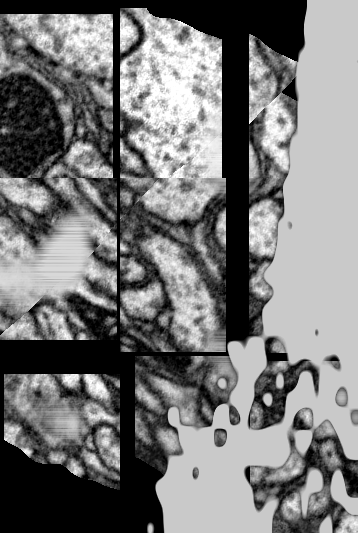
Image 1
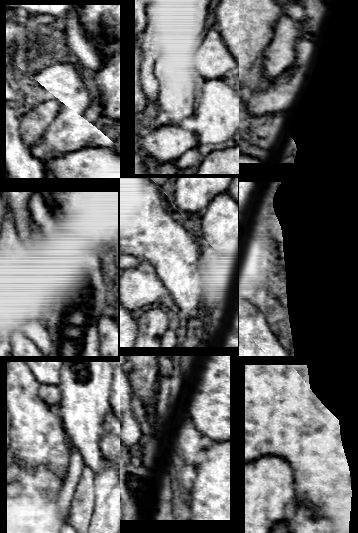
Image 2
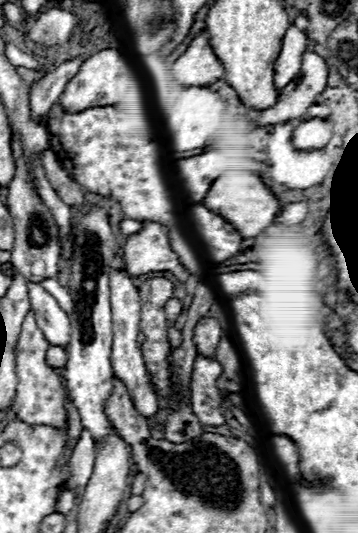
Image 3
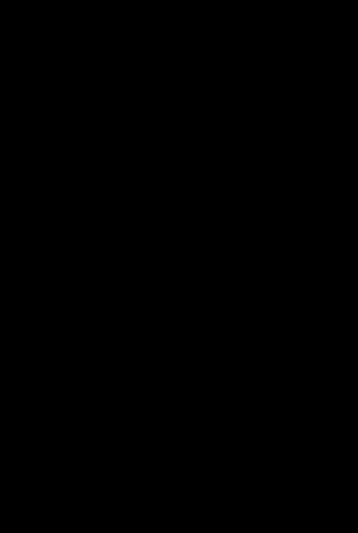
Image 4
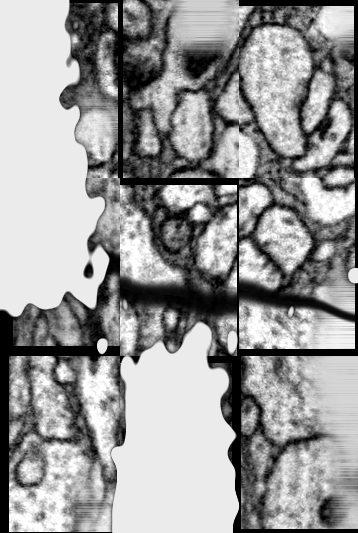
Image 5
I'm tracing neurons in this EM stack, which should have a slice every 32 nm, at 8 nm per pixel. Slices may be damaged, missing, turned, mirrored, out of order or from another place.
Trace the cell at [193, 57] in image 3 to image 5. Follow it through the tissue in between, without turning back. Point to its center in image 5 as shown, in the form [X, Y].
[237, 104]

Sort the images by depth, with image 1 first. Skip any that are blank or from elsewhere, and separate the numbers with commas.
1, 2, 3, 5

